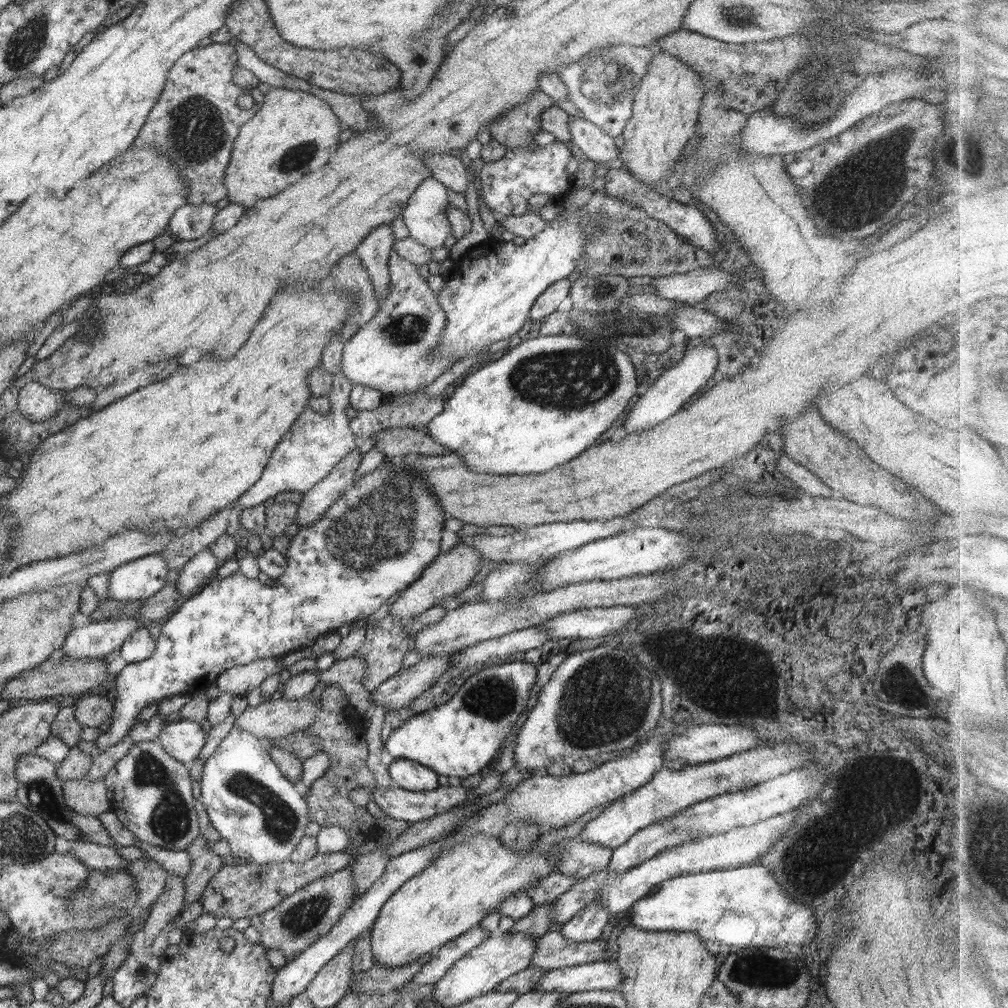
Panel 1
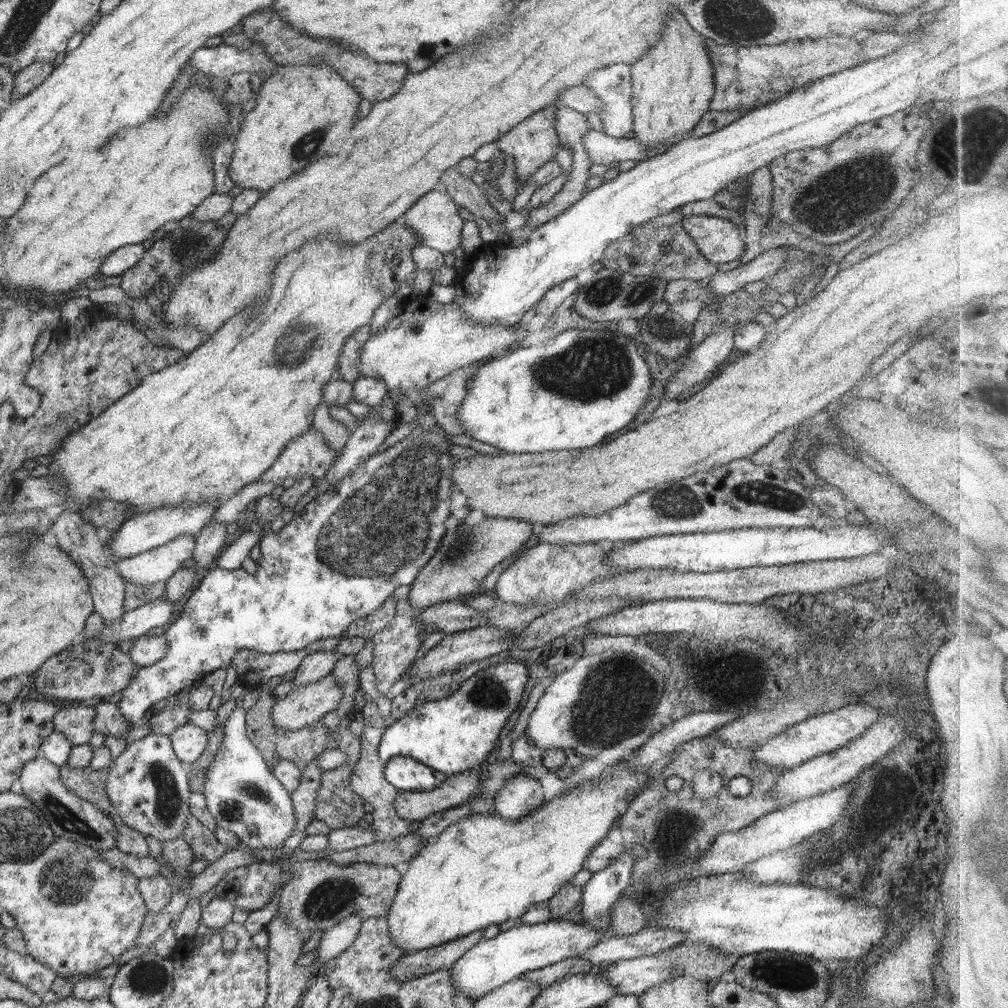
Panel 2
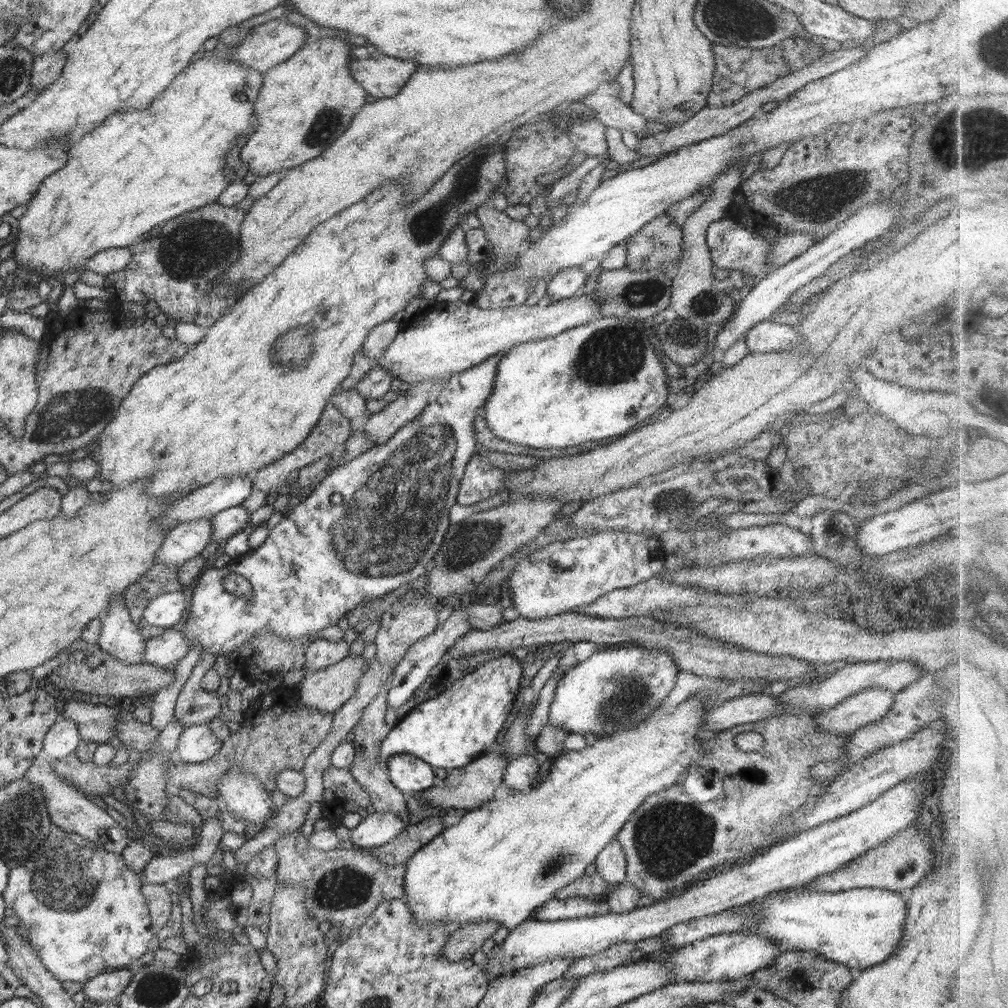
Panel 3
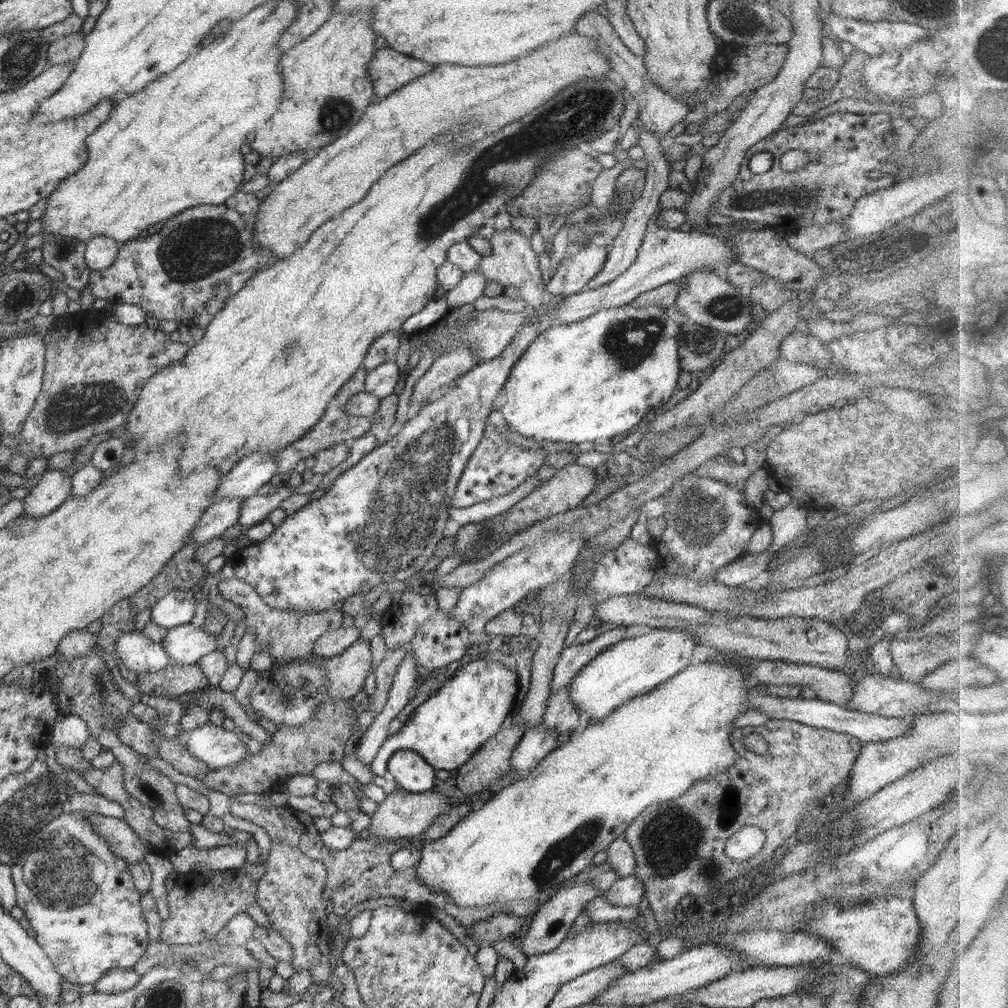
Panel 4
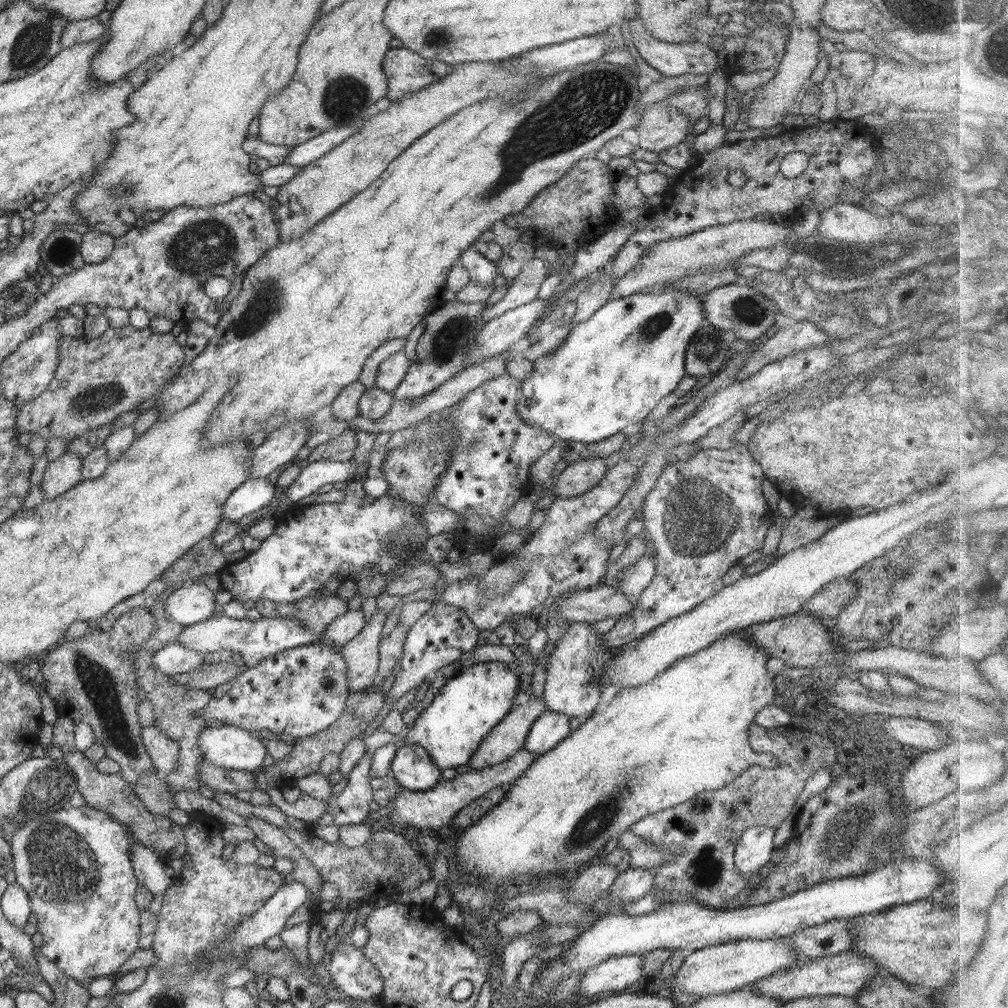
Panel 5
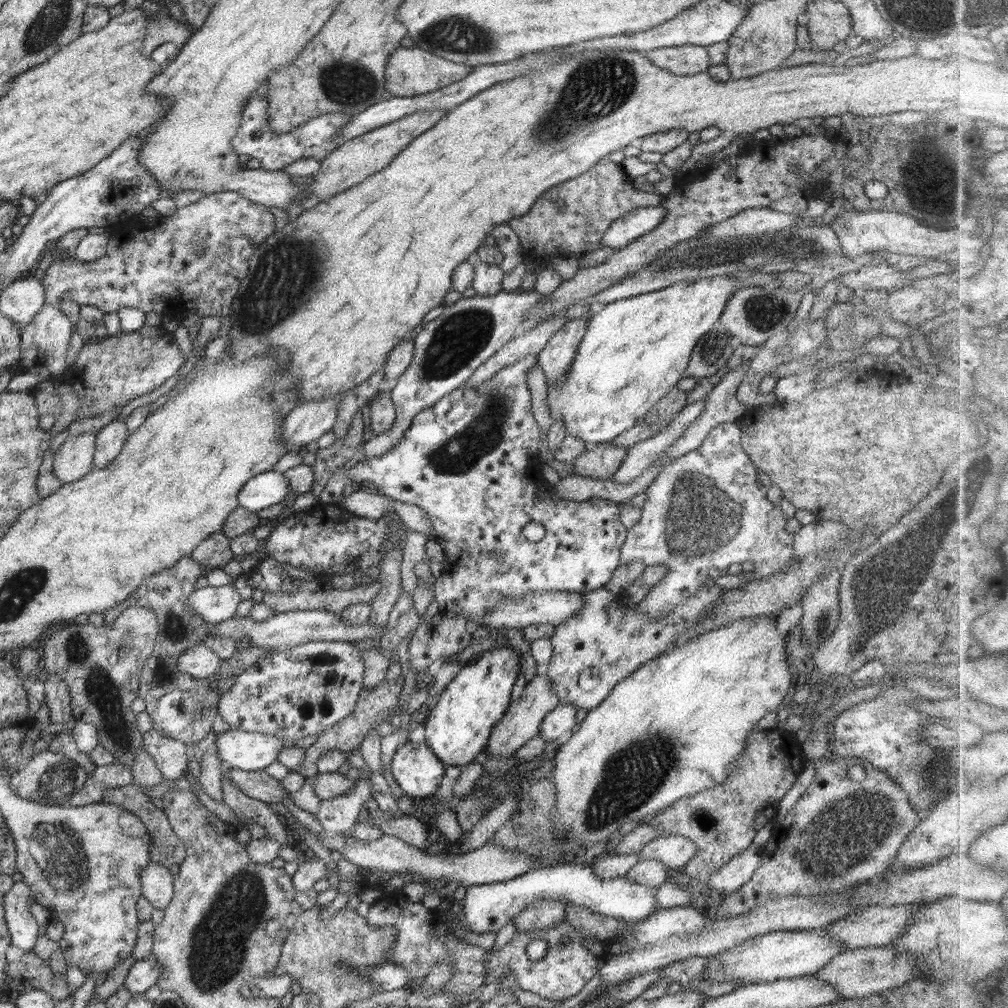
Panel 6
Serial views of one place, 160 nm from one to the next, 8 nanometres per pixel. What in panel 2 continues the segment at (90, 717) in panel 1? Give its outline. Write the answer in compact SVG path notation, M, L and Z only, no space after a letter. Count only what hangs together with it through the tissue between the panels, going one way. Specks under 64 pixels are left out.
M94 701L92 707L95 710L92 726L104 736L124 738L134 725L123 717L116 703Z

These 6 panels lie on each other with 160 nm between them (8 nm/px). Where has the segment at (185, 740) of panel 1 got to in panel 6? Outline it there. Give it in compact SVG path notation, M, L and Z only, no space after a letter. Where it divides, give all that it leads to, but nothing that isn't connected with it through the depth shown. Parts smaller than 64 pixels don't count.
M228 729L215 740L214 749L231 768L256 771L272 764L283 746L283 739L272 735Z

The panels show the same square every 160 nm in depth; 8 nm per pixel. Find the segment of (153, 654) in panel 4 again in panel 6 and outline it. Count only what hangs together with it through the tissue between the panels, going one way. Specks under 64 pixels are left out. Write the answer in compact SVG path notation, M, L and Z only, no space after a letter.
M202 642L185 650L175 662L177 669L202 681L209 681L213 678L223 660L210 648L208 643Z

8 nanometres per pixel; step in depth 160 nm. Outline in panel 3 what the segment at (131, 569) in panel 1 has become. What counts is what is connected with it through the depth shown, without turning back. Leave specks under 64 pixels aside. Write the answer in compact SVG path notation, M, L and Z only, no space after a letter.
M211 520L183 522L170 529L155 556L155 564L180 566L198 556L211 542Z

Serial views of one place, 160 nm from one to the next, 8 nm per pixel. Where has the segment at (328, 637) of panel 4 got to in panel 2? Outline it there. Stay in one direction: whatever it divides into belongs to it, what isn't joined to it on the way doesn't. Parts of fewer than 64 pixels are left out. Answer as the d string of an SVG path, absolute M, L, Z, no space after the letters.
M335 650L308 654L295 670L295 678L293 679L295 687L304 686L310 682L318 682L321 678L328 676L340 658L342 658L342 654L335 652Z

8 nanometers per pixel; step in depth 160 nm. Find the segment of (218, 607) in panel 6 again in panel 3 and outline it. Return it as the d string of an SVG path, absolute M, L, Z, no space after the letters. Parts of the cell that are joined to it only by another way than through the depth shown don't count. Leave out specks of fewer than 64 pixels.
M182 590L164 593L152 599L144 609L141 620L146 626L170 629L182 620L186 610L186 598Z

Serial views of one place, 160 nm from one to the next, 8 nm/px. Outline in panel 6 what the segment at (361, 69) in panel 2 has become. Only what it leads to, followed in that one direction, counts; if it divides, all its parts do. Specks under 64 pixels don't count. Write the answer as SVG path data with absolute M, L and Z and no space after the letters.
M400 47L393 51L388 57L385 66L385 90L392 97L412 98L434 92L443 86L451 85L464 78L471 70L472 66L467 64L456 64L445 58L436 56L421 48Z

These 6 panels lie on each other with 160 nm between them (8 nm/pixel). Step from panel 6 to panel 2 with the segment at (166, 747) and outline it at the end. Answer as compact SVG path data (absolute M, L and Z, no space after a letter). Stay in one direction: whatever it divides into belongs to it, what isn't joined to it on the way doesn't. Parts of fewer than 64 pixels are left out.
M73 704L66 706L55 714L55 730L67 736L70 744L80 746L87 743L95 731L92 726L95 710L92 705L90 707L84 704Z

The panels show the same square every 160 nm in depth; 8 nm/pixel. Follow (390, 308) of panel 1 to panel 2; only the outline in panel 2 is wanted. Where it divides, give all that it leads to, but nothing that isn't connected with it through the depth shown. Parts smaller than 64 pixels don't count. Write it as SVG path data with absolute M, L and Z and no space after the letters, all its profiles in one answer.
M413 292L406 298L406 302L400 303L401 314L388 322L386 330L371 334L370 339L361 346L358 367L360 375L364 378L376 378L385 382L388 390L400 390L403 394L412 395L414 392L427 388L433 382L449 376L452 372L474 367L496 355L522 347L519 342L524 340L527 331L520 331L519 324L510 327L484 327L470 320L460 307L455 303L441 304L428 293Z

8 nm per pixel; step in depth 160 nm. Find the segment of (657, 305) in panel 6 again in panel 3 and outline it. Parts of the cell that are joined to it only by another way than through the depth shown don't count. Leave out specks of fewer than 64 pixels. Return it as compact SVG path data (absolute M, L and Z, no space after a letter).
M604 316L594 323L590 322L590 324L566 330L554 337L517 344L507 351L506 356L498 364L498 372L496 372L492 385L491 395L483 404L484 420L497 438L530 449L570 448L580 446L588 441L612 438L630 432L635 424L638 425L639 422L656 412L658 408L663 407L662 404L666 404L666 396L668 396L667 374L662 358L654 349L654 342L656 341L658 341L658 334L656 334L656 328L652 326L651 320L618 319L618 316Z

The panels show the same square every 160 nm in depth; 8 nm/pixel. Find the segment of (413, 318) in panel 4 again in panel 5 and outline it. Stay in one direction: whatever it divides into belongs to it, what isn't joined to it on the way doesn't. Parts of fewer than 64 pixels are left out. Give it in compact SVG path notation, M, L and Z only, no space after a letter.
M444 301L432 314L425 316L423 321L426 328L416 345L417 360L410 364L403 381L393 392L395 400L421 399L421 396L428 395L449 378L456 377L462 370L469 368L467 350L476 341L476 336L482 332L481 328L490 322L484 319L484 310L488 306L492 305L487 305L486 302L465 304L458 301Z

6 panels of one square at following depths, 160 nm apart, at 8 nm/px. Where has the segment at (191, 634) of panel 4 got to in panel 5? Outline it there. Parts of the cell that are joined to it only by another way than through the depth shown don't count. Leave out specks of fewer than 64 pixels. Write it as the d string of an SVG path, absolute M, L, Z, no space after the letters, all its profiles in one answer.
M222 614L221 617L212 617L198 624L184 627L180 631L177 642L201 654L218 650L241 653L246 666L252 667L283 650L320 642L321 636L322 632L315 634L311 630L306 630L305 626L302 626L295 618L261 618L258 621L250 621L247 618L234 619Z

